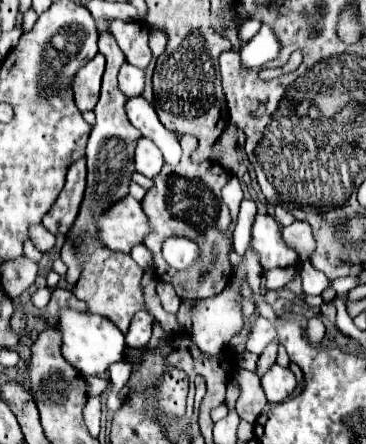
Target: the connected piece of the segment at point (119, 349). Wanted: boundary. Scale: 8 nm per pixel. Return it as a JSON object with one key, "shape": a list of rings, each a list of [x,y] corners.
{"shape":[[[62,309],[58,317],[58,331],[62,333],[62,355],[64,359],[74,365],[82,375],[100,375],[112,363],[124,359],[124,335],[120,329],[108,321],[106,317],[80,313],[76,309]]]}

